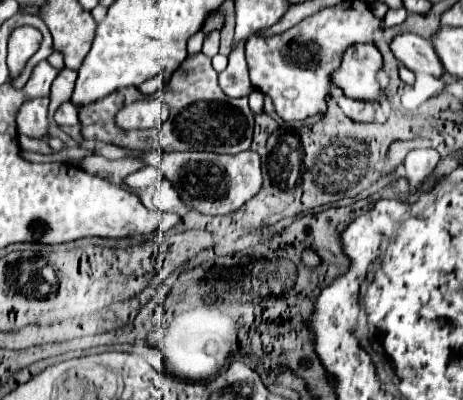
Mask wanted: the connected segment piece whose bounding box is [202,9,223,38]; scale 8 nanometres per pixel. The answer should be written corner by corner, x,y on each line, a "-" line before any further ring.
218,9
218,11
216,11
216,15
214,15
214,18
207,21
202,27
204,38
206,38
206,36
214,30
221,31
222,26
223,26
222,11

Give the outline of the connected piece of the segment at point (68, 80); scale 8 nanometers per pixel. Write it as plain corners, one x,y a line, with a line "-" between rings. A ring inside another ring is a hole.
64,67
58,73
58,77
54,79
52,89
50,89
50,105
48,105
50,113
54,113
64,101
70,99
72,89
74,89
74,83
76,83
76,77
78,77
78,73
76,71
70,71
68,67

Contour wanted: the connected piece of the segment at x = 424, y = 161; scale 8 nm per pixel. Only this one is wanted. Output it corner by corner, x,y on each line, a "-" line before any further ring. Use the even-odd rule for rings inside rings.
412,149
406,155
404,169
412,191
418,191
426,183
428,173
436,167
438,161
440,161
440,155
434,149

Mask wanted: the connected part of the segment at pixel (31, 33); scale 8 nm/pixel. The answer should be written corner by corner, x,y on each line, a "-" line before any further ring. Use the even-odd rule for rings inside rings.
26,25
12,31
8,39
8,67
14,77
24,69
24,63
36,53
40,41
42,41
42,35
34,27

